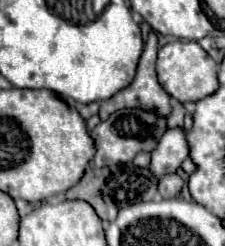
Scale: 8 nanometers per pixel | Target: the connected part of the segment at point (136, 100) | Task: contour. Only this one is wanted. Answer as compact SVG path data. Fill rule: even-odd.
M150 32L138 62L136 78L112 98L100 102L102 120L106 120L112 112L120 108L156 108L160 116L170 114L170 96L160 86L154 70L156 54L158 54L158 38L154 32Z

